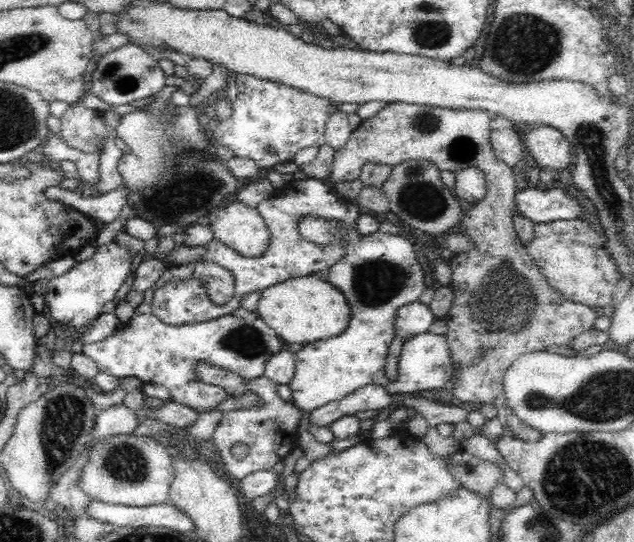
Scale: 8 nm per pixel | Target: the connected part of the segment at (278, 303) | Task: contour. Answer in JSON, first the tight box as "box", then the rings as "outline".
{"box":[257,276,351,345],"outline":[[[313,276],[288,279],[261,292],[257,316],[287,343],[301,345],[339,335],[349,325],[351,312],[345,298],[324,278]]]}

